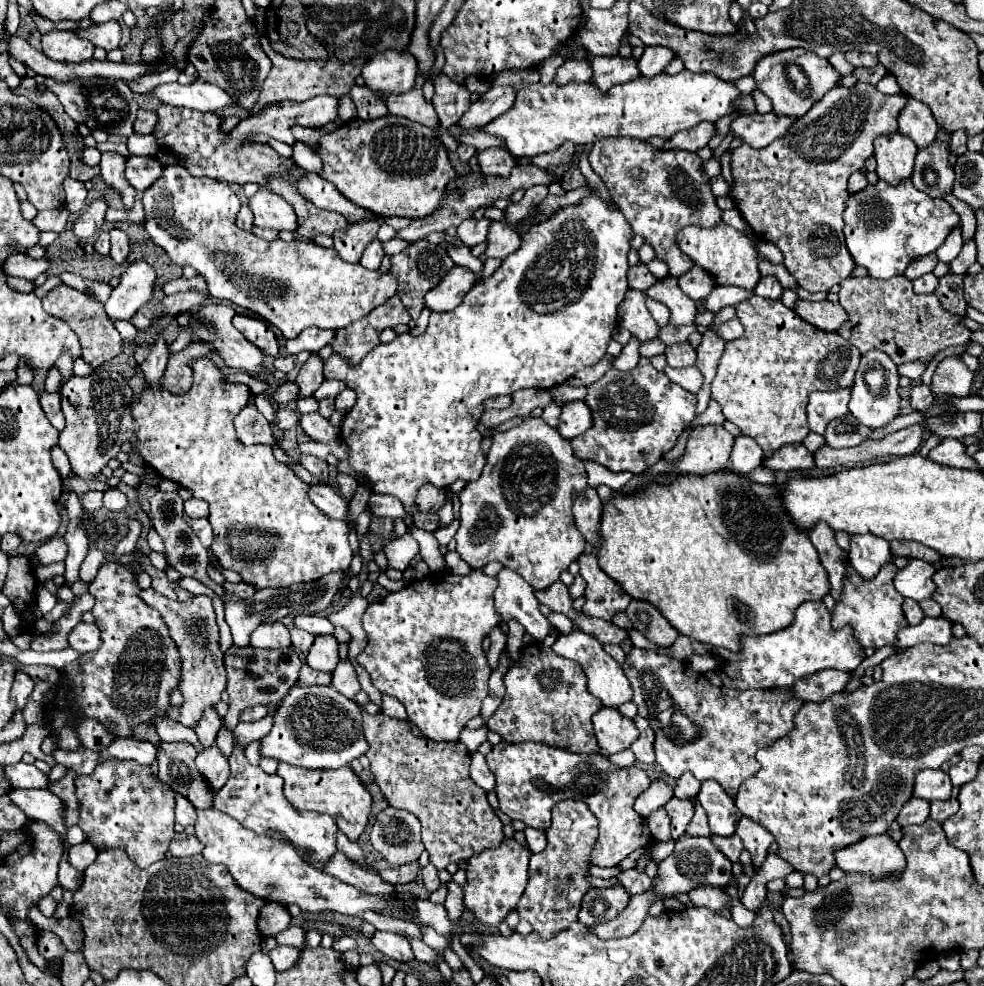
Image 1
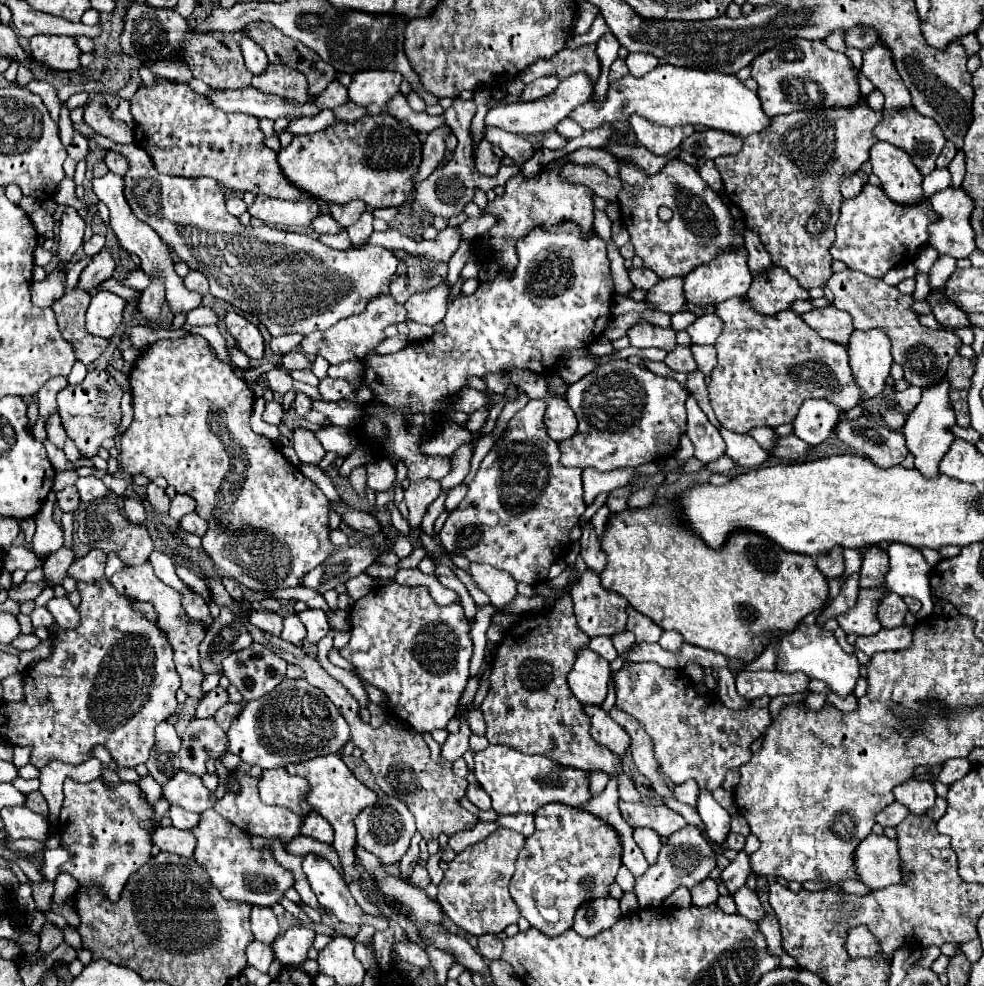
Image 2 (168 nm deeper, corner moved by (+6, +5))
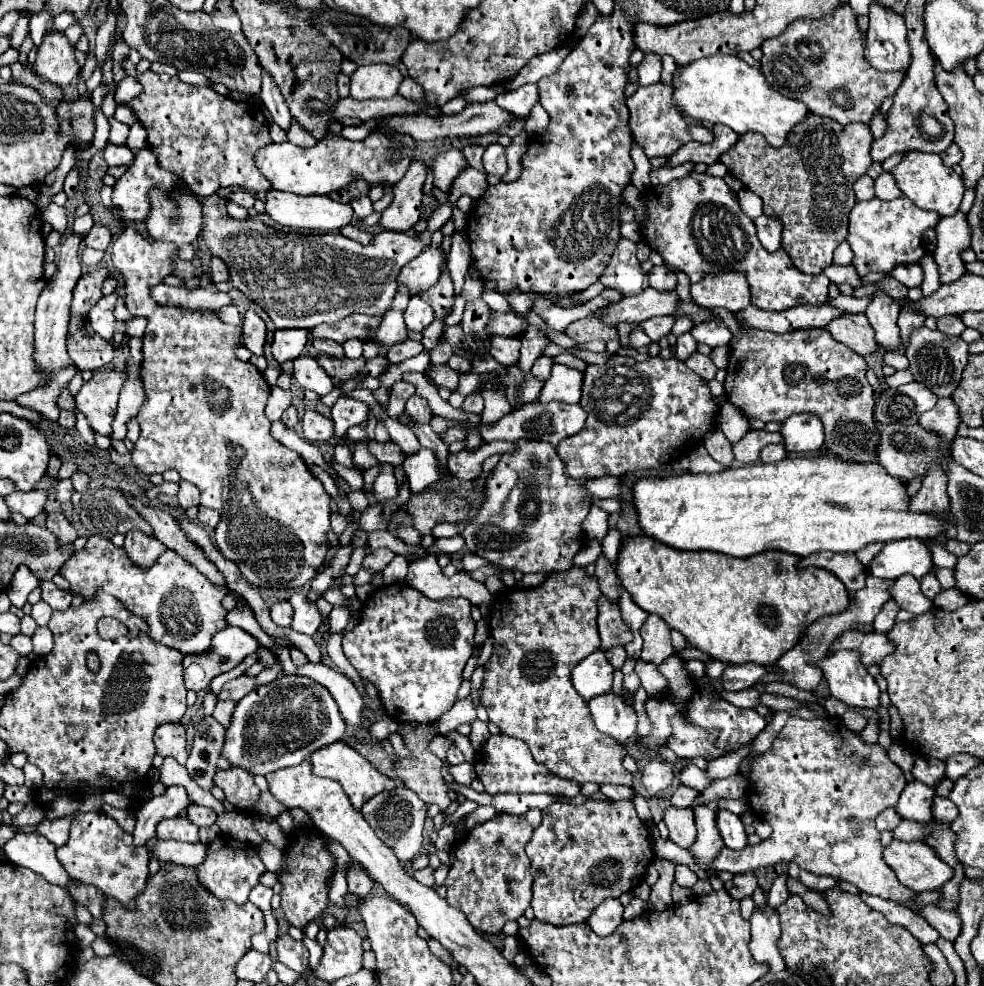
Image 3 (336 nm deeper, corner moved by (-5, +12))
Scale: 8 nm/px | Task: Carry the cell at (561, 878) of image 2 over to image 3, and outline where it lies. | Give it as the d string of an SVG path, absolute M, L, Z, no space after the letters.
M587 801L581 805L553 803L542 810L542 822L527 845L533 873L533 901L535 919L551 925L573 925L587 921L589 913L605 899L621 897L633 891L653 863L653 843L649 827L639 819L633 803L629 801Z

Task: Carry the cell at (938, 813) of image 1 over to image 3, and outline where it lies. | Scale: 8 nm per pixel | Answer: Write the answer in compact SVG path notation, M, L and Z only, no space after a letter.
M935 797L933 799L933 817L939 821L953 821L957 817L957 807L947 797Z

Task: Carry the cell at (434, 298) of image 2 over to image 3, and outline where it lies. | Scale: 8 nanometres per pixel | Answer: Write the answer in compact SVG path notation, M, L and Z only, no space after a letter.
M413 297L405 309L405 325L409 331L423 331L433 321L433 309L421 297Z

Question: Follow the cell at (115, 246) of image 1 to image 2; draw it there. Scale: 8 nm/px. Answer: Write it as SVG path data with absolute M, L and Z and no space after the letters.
M106 246L84 268L84 272L80 276L80 282L78 282L78 288L86 290L86 292L94 292L98 284L102 284L104 280L112 278L114 268L116 268L116 262L112 258L112 250Z

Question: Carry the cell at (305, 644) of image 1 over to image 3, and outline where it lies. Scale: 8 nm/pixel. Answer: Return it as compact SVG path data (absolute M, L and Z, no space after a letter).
M293 593L289 597L289 603L295 609L291 629L295 629L299 633L305 633L305 635L315 635L317 629L319 629L319 625L323 623L317 605L311 603L311 601L307 601L307 597L303 593Z

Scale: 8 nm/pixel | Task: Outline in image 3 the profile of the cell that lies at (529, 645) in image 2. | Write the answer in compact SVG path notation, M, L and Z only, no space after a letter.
M573 565L567 571L551 573L533 589L523 587L503 587L493 595L489 607L489 629L493 639L493 653L485 663L481 705L489 713L489 721L495 723L501 733L523 739L535 761L545 765L553 775L561 779L577 781L579 785L591 783L617 783L631 785L633 775L623 767L623 757L627 755L625 747L613 737L599 733L589 717L587 701L573 689L571 671L573 667L599 649L597 633L597 599L601 597L597 579L585 573L585 567Z

